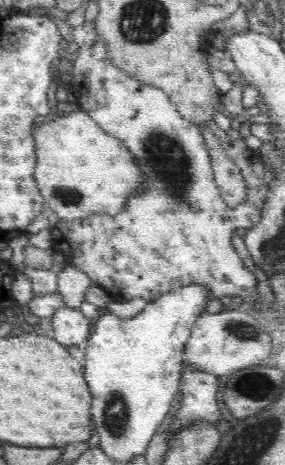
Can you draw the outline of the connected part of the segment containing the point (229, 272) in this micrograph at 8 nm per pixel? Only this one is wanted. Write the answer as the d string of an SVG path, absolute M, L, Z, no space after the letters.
M85 22L85 26L75 27L73 38L77 40L79 54L73 62L73 82L69 84L69 90L73 90L73 94L79 96L77 105L80 110L107 134L127 145L127 150L131 151L137 167L143 171L143 177L139 189L127 198L127 204L115 216L96 213L93 216L85 216L83 220L58 220L53 216L49 225L53 249L89 275L92 284L104 288L115 301L125 302L133 298L142 298L150 303L157 300L163 292L171 292L172 289L187 284L203 284L213 295L210 300L219 300L220 296L237 296L244 300L243 309L253 314L251 304L259 298L258 282L254 273L241 261L231 238L237 232L251 230L261 220L269 185L267 179L263 179L265 167L261 164L259 155L241 140L232 141L225 129L217 125L215 120L209 120L205 124L223 141L227 156L240 168L240 173L247 183L247 200L235 208L227 206L215 182L208 145L200 126L187 122L161 88L143 83L114 64L96 26Z

